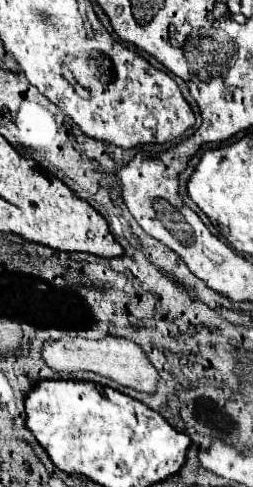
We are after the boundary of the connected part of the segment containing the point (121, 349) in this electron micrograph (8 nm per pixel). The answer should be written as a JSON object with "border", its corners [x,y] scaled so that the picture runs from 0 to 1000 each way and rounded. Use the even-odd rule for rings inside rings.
{"border":[[[419,686],[395,698],[348,698],[348,694],[308,694],[308,690],[300,694],[190,698],[166,710],[166,735],[221,764],[348,760],[348,764],[379,764],[379,768],[427,772],[427,776],[458,780],[482,793],[506,793],[522,801],[577,805],[577,809],[609,805],[609,793],[617,793],[617,780],[625,780],[625,764],[585,743],[569,723],[522,698],[474,694],[474,690],[443,690],[443,686]]]}

